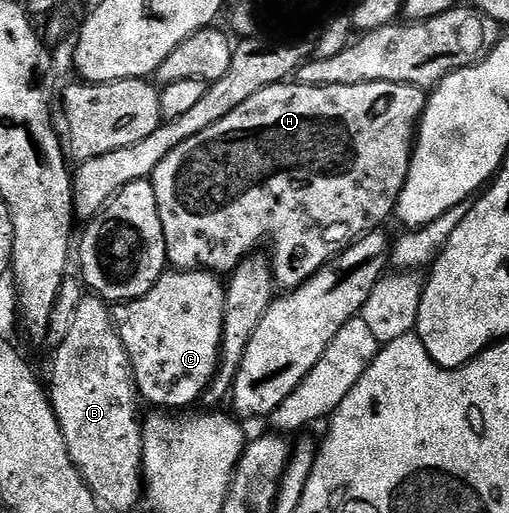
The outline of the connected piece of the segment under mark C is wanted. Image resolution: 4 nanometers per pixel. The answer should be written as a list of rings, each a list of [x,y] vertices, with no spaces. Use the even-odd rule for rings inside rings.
[[[170,268],[162,273],[160,279],[143,295],[134,301],[117,303],[112,306],[113,324],[117,327],[117,334],[123,339],[123,347],[129,356],[129,362],[133,364],[133,380],[137,382],[137,392],[140,400],[149,405],[154,405],[157,411],[185,411],[188,405],[200,402],[205,396],[205,389],[213,381],[217,373],[217,362],[221,359],[221,328],[223,327],[223,311],[225,310],[225,285],[218,274],[203,269],[178,269]]]

